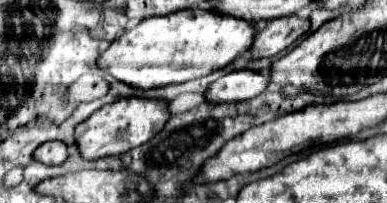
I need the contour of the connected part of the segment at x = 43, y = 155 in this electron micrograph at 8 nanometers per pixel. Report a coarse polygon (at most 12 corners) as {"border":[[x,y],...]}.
{"border":[[47,141],[35,151],[35,159],[59,165],[69,157],[63,141]]}

